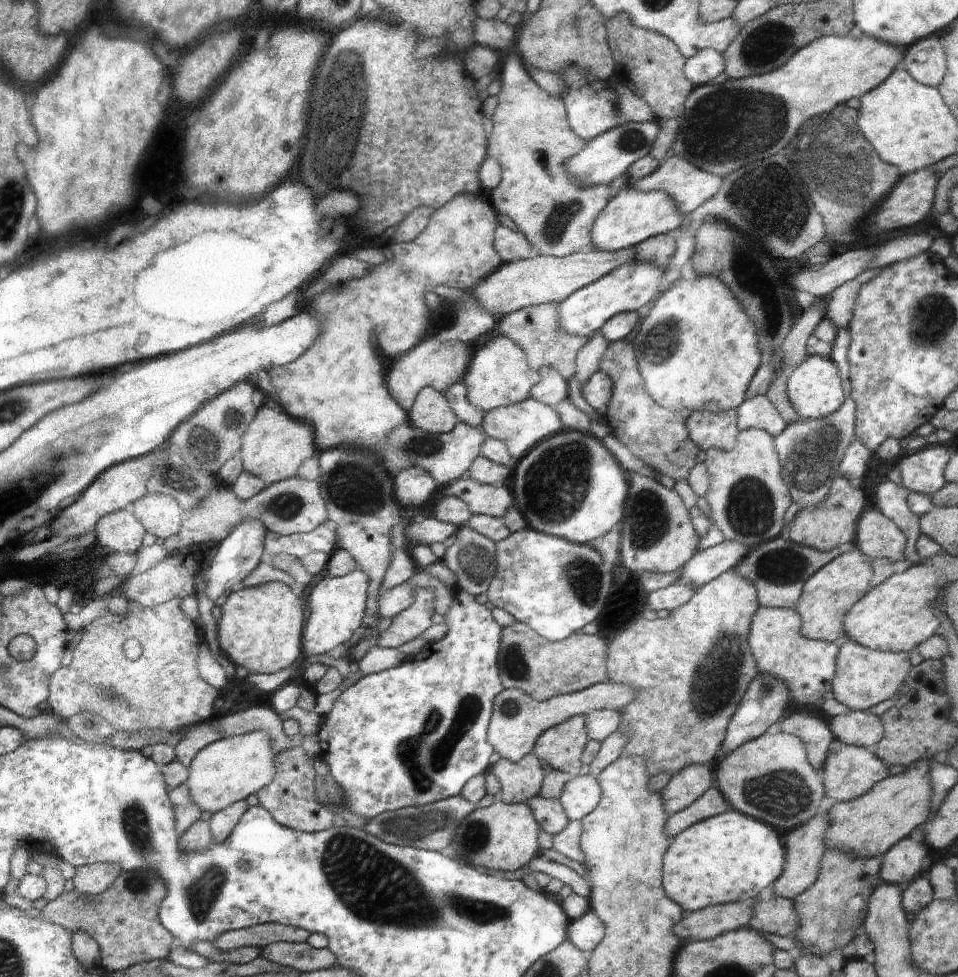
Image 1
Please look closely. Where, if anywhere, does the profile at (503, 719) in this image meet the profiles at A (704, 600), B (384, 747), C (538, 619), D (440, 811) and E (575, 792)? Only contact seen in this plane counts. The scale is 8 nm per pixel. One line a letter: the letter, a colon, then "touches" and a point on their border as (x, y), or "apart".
A: touches (628, 684)
B: touches (490, 719)
C: apart
D: apart
E: apart

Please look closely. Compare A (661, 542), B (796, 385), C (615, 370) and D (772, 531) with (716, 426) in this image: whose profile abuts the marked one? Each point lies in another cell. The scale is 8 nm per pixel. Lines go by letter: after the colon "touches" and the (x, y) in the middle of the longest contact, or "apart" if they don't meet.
A: apart
B: apart
C: touches (688, 432)
D: touches (726, 448)

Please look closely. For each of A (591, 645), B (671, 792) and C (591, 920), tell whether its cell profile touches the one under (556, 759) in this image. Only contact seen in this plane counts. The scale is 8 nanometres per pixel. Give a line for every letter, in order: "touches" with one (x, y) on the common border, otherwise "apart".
A: apart
B: apart
C: apart

